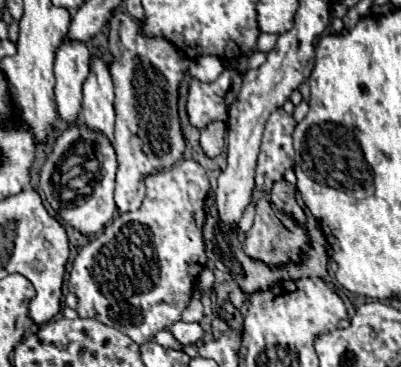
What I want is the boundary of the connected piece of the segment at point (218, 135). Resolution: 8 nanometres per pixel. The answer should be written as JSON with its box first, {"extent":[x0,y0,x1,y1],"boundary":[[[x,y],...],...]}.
{"extent":[200,122,226,158],"boundary":[[[210,122],[206,128],[200,130],[200,146],[208,158],[216,158],[222,154],[224,134],[226,134],[224,122]]]}

